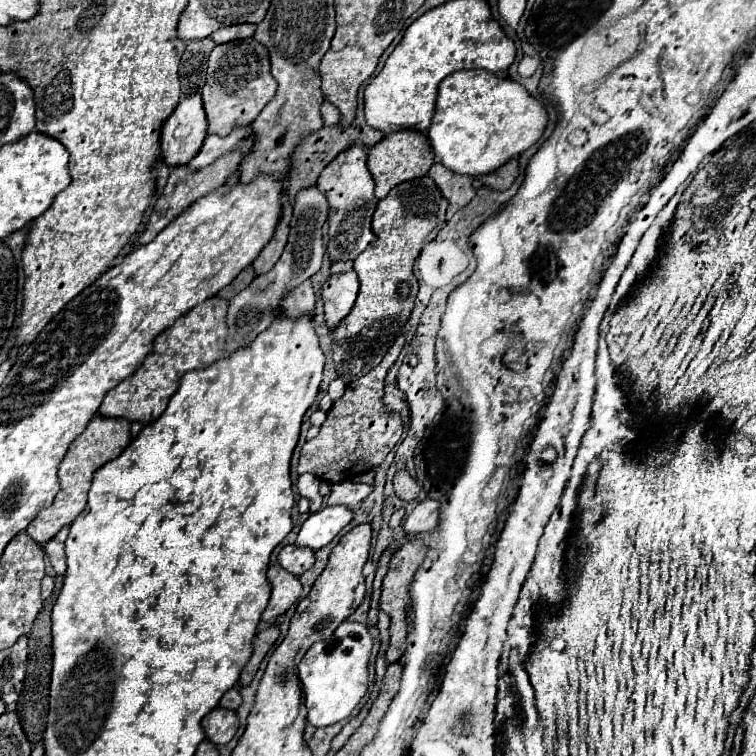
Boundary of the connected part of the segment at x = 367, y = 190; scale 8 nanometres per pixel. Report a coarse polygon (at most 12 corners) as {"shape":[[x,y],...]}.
{"shape":[[355,144],[319,176],[327,254],[355,260],[377,236],[367,154]]}

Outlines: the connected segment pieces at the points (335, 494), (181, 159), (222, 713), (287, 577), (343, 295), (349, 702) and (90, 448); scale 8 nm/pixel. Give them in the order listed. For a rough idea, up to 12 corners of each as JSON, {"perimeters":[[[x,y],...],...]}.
{"perimeters":[[[333,484],[327,504],[355,510],[371,492],[371,484]],[[201,94],[181,96],[161,130],[169,166],[187,164],[207,136]],[[215,708],[201,720],[207,740],[227,744],[239,728],[235,710]],[[281,566],[267,576],[271,600],[261,616],[271,622],[285,614],[301,596],[297,576]],[[353,270],[323,284],[331,332],[351,312],[359,282]],[[345,620],[307,650],[307,722],[345,720],[367,692],[369,628]],[[93,416],[59,466],[61,488],[27,526],[51,540],[87,504],[93,472],[129,444],[129,420]]]}

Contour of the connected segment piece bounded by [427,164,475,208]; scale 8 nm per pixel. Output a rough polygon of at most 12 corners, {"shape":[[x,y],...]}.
{"shape":[[441,164],[427,176],[449,206],[465,208],[475,196],[469,176]]}

